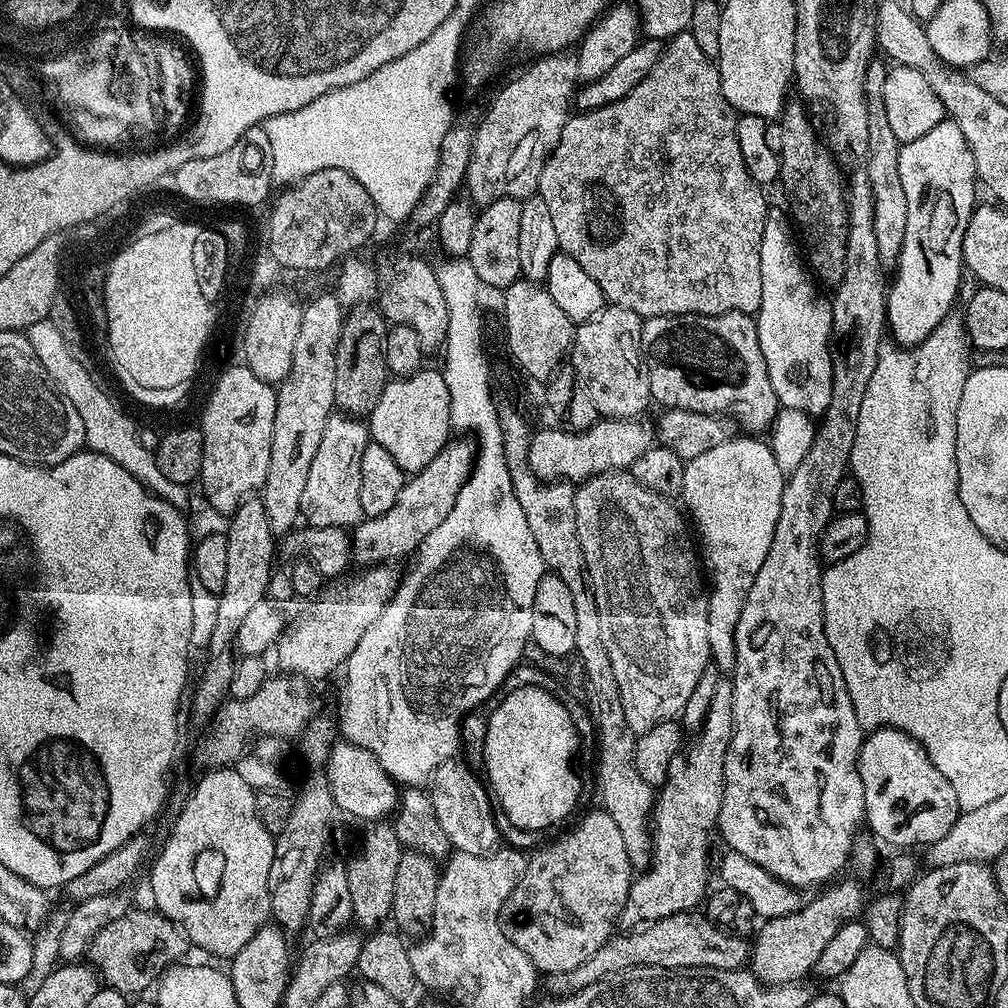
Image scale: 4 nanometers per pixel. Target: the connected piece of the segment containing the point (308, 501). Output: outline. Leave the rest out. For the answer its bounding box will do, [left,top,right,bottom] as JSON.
[300,414,369,530]

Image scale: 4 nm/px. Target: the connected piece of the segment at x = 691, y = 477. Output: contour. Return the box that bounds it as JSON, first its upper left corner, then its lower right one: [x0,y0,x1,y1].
[682,434,786,674]

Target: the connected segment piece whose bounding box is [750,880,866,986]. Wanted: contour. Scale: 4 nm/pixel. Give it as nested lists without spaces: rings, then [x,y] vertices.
[[[852,880],[835,884],[827,887],[824,890],[826,892],[809,904],[807,901],[797,912],[782,914],[782,918],[764,920],[759,925],[750,944],[750,970],[764,984],[771,986],[803,981],[804,975],[807,972],[809,975],[815,969],[822,950],[826,950],[840,927],[863,913],[866,907],[863,890]]]

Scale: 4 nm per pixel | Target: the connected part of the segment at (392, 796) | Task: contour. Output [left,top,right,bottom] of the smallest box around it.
[325,740,399,822]

